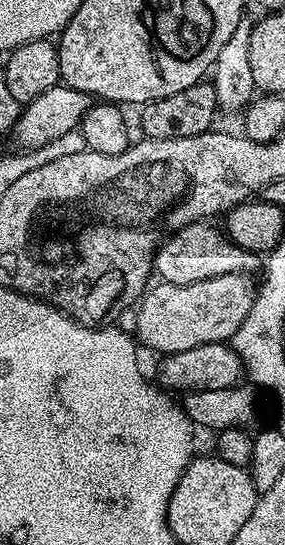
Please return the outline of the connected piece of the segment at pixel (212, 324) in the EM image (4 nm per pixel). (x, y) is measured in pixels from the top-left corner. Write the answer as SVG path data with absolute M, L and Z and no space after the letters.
M225 273L205 281L193 281L193 285L159 281L156 287L148 286L142 292L143 300L135 315L134 338L149 350L159 351L160 356L197 349L197 345L227 343L253 308L257 287L251 284L251 278L247 273Z

